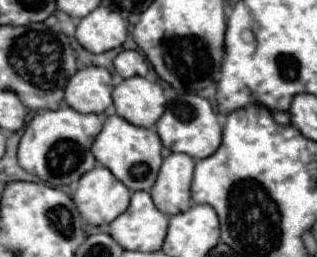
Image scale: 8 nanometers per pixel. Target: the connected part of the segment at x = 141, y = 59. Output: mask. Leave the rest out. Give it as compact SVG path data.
M122 50L114 60L114 68L122 78L146 76L148 74L148 60L144 54L140 54L136 50Z

